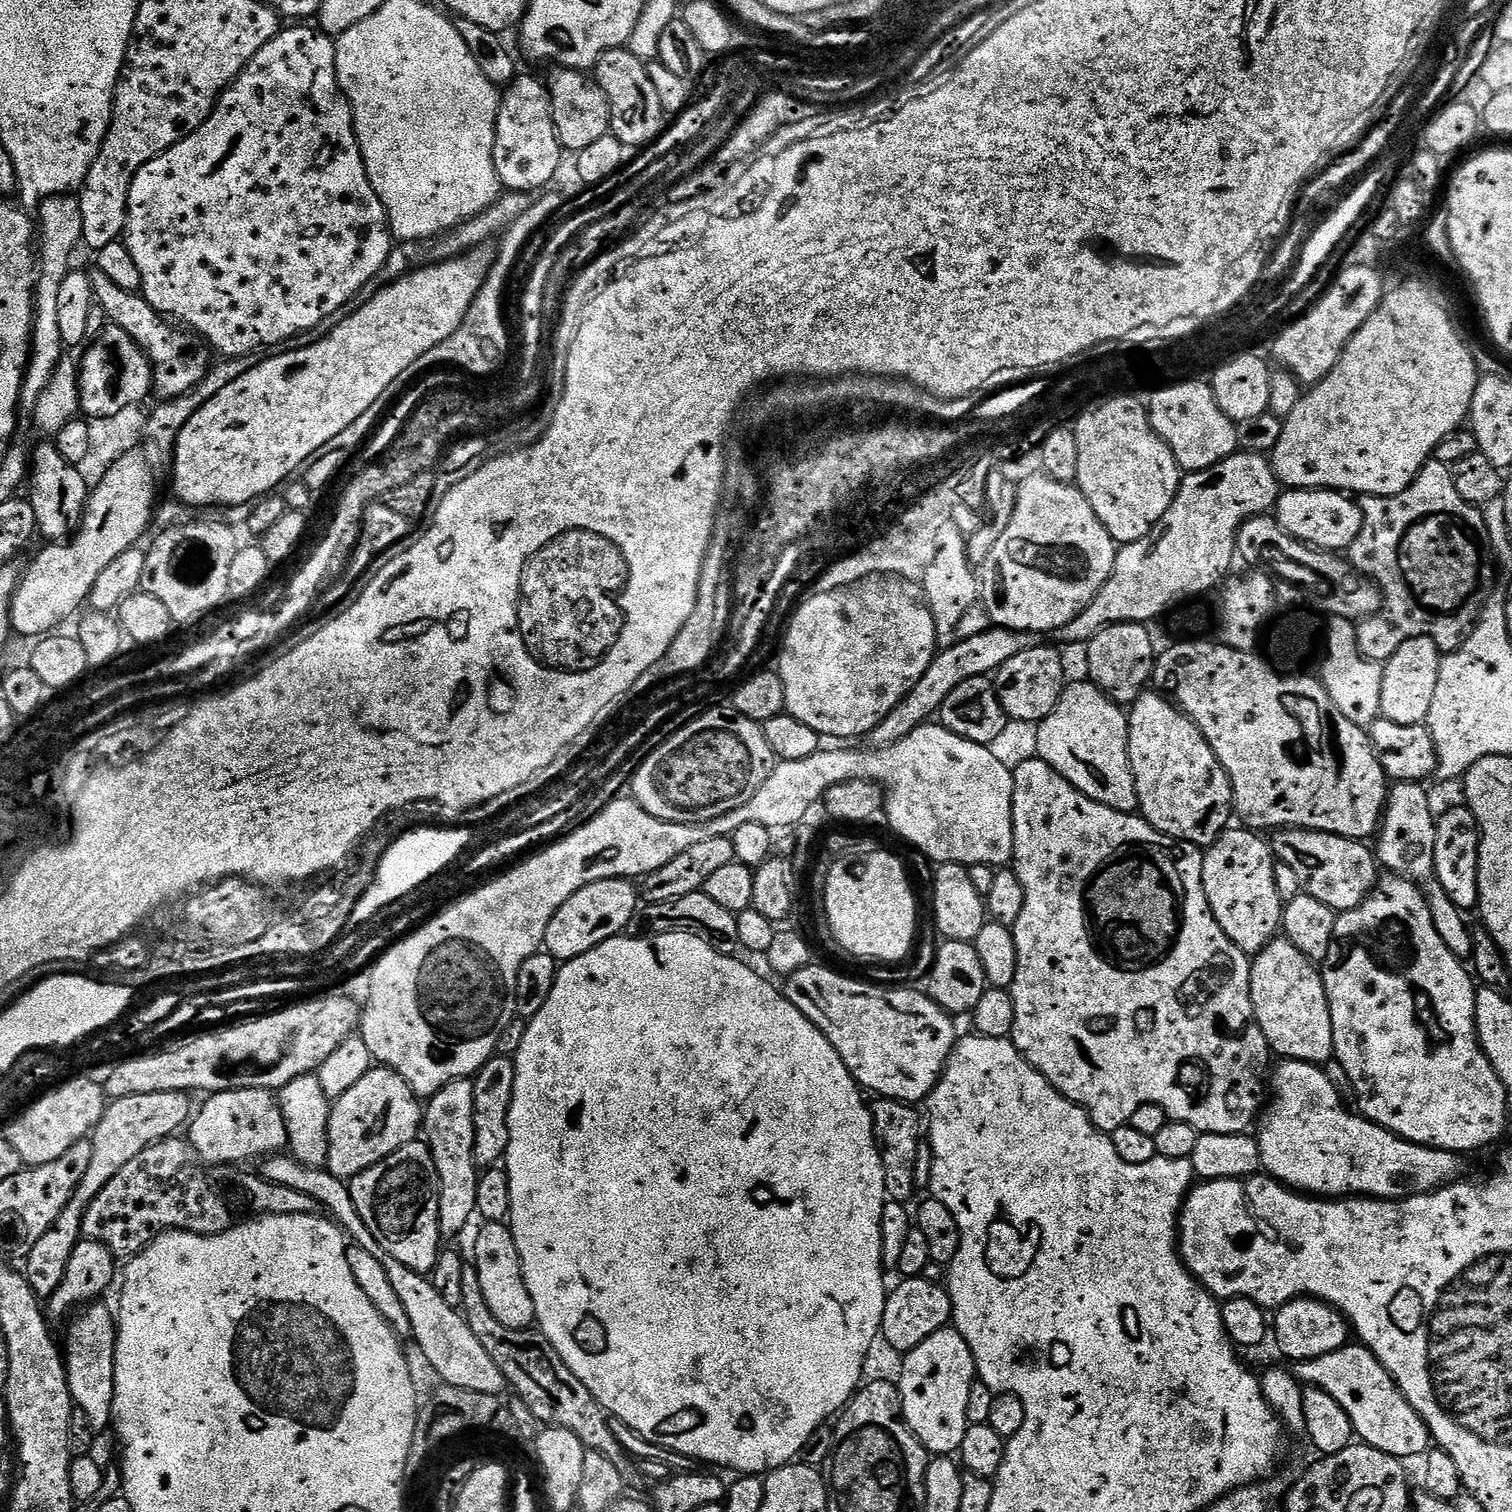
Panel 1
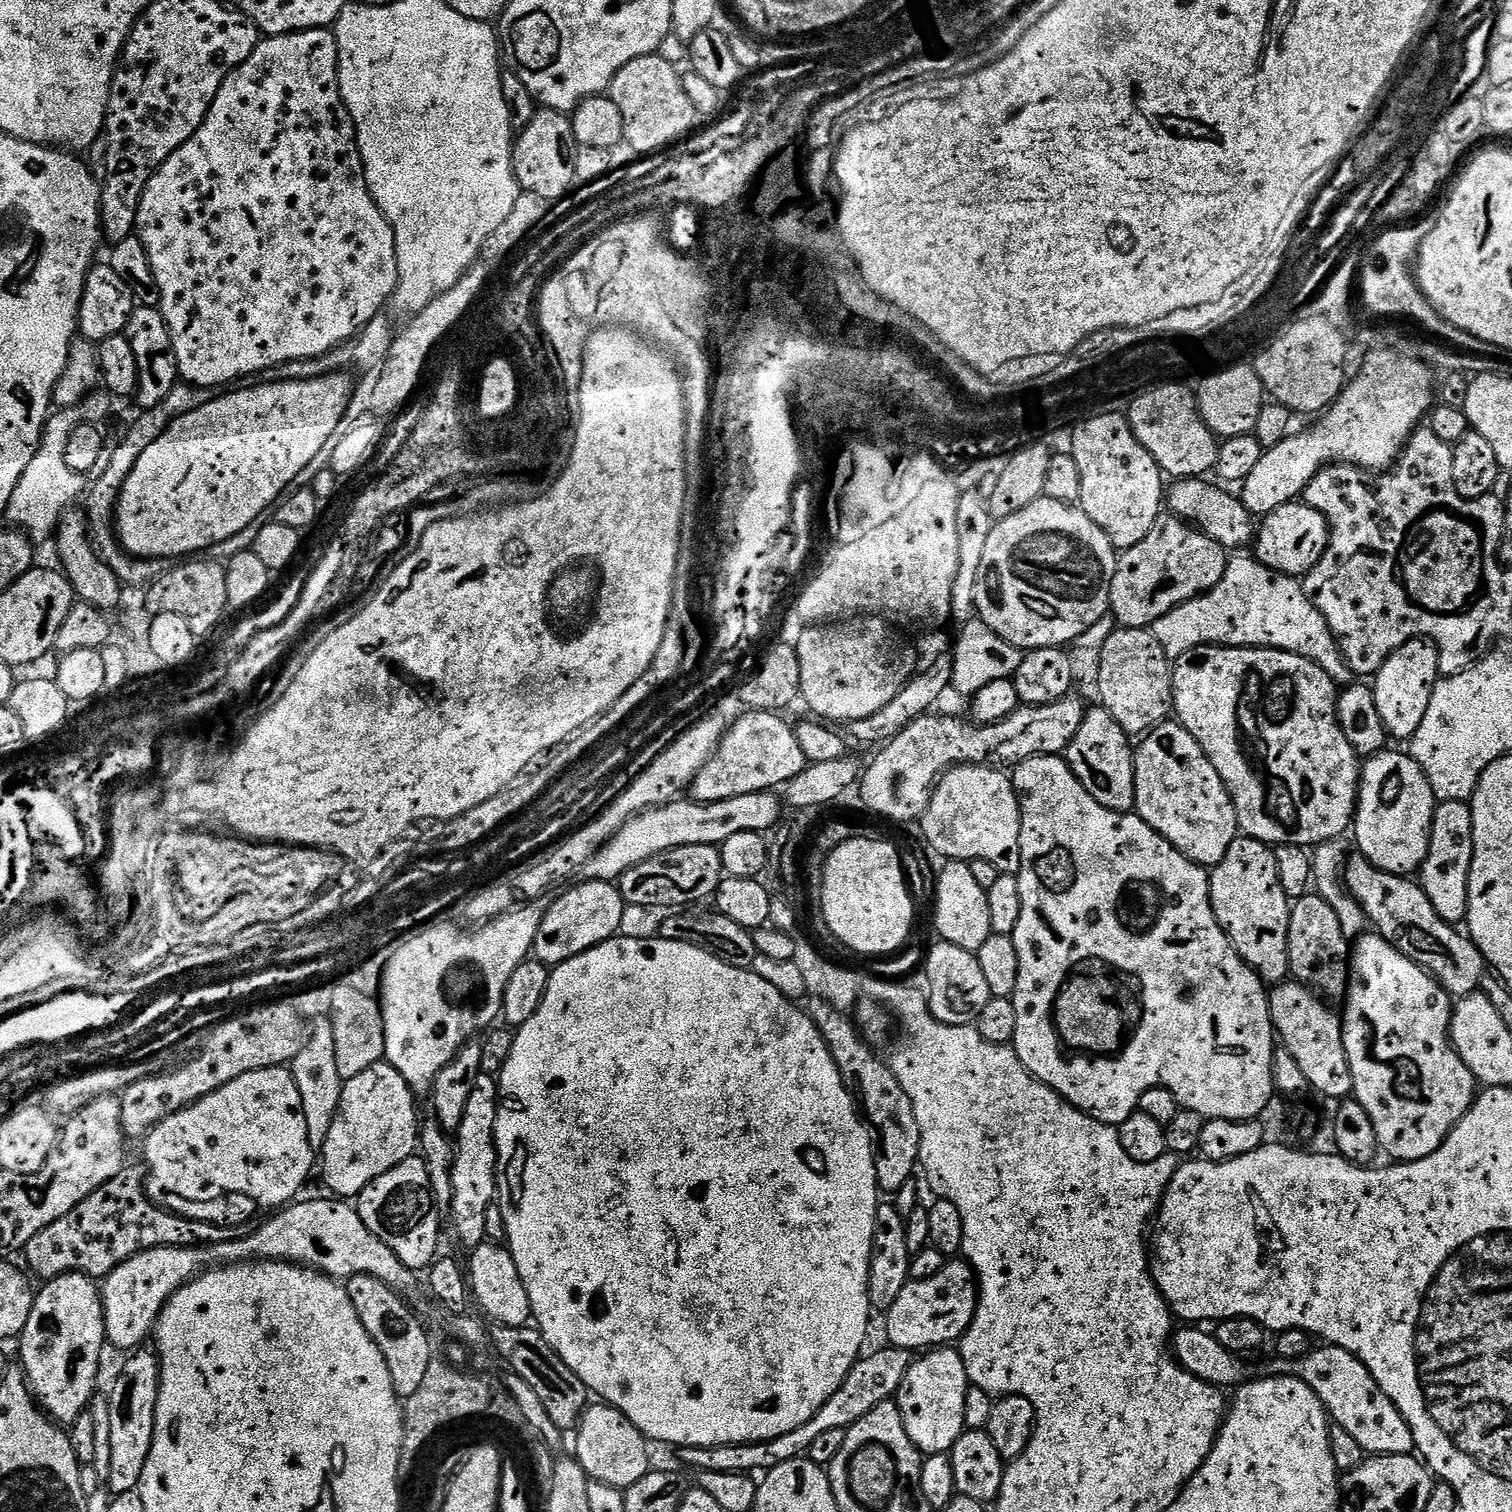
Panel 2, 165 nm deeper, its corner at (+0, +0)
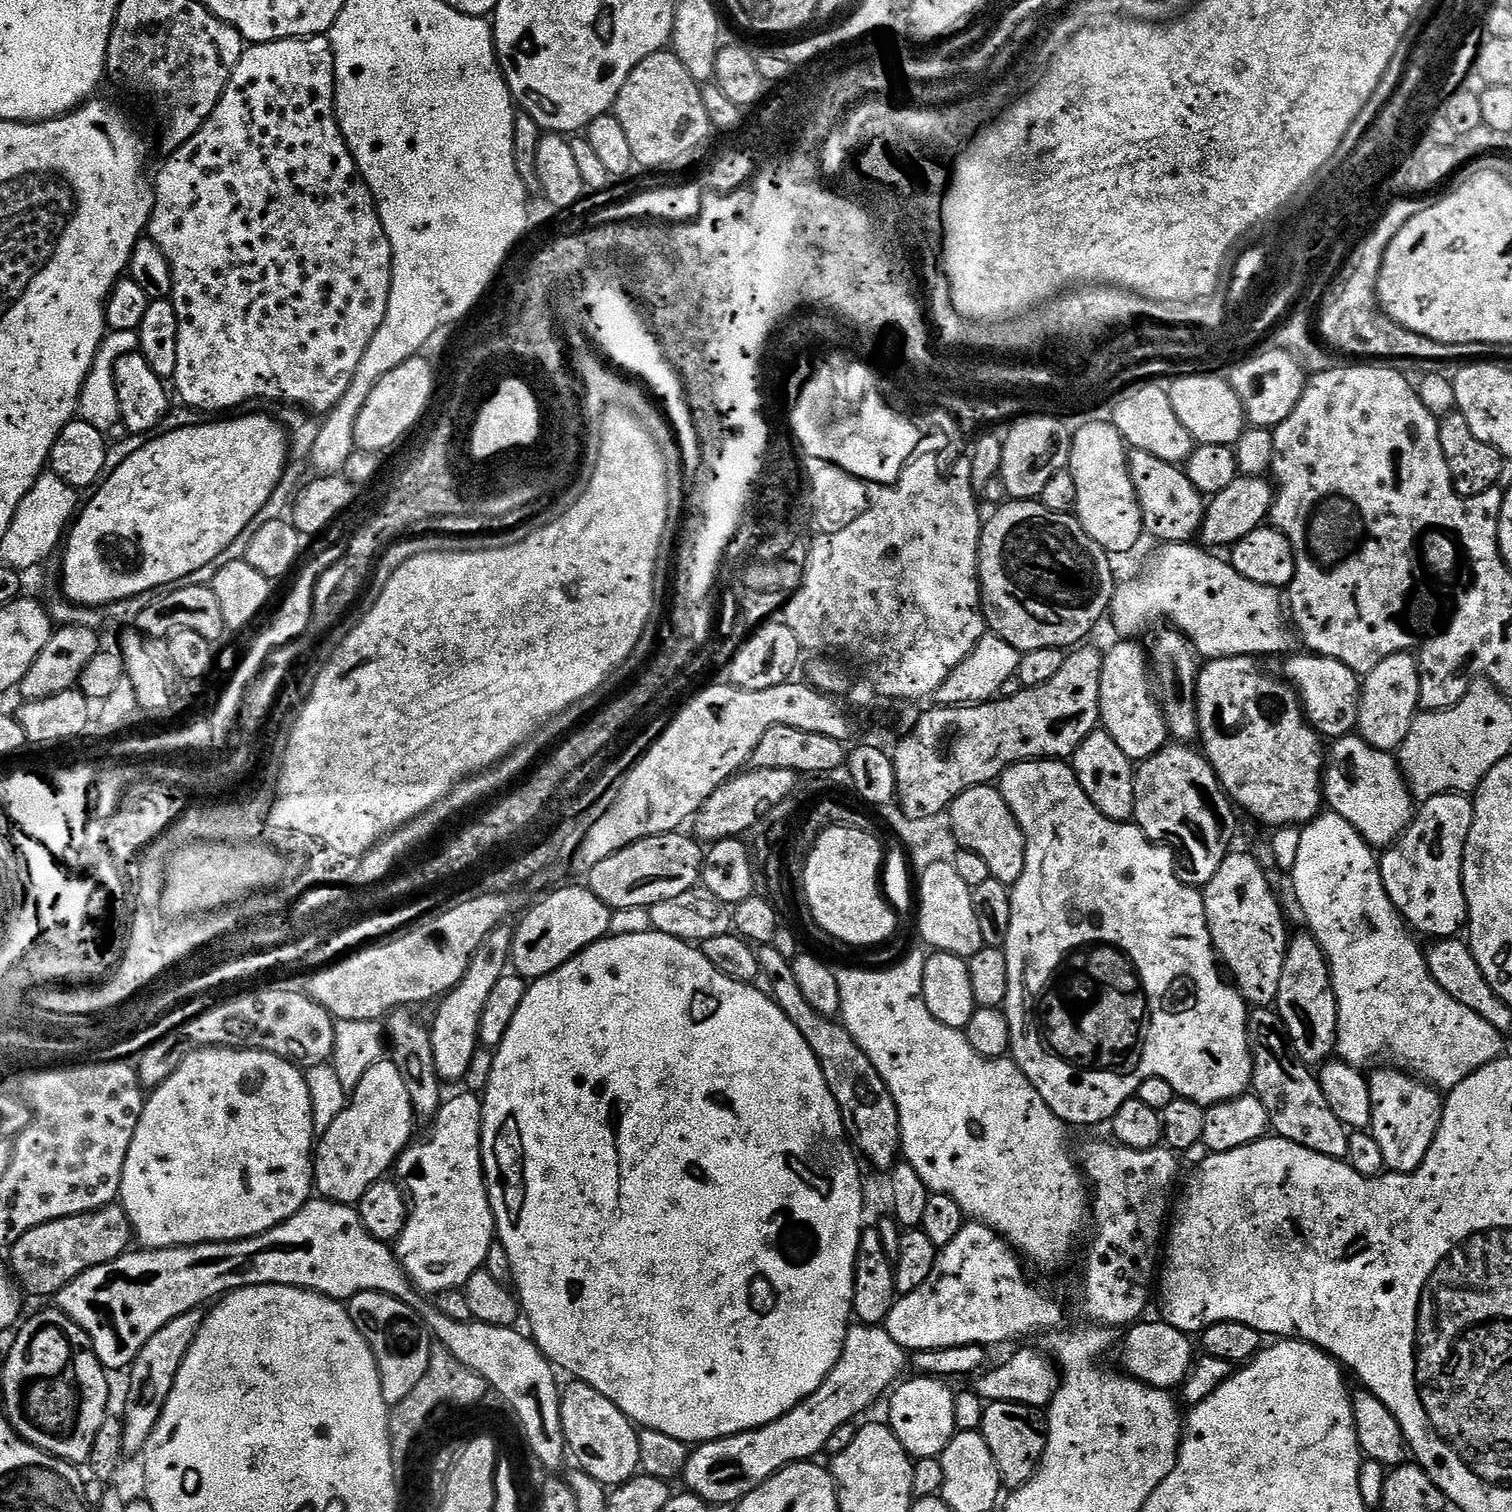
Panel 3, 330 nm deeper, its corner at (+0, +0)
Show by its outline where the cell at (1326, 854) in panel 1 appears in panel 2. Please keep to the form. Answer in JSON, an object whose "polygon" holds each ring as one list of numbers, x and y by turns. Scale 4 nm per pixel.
{"polygon":[[1353,855,1342,872,1342,883,1349,896,1360,904,1367,923,1389,940,1406,958,1425,968,1453,998,1472,995,1486,975,1484,956,1459,927,1448,924,1434,910,1430,898,1415,879,1395,876,1375,868,1364,856]]}

